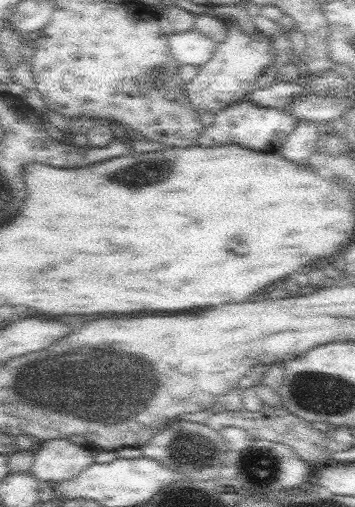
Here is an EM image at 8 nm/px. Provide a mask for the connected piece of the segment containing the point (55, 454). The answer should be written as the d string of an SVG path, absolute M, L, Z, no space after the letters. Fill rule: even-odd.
M63 438L40 443L40 448L36 452L35 461L30 470L36 475L39 484L42 485L46 481L59 482L73 479L95 462L95 456L91 454L91 449L77 443L71 443L68 438Z

